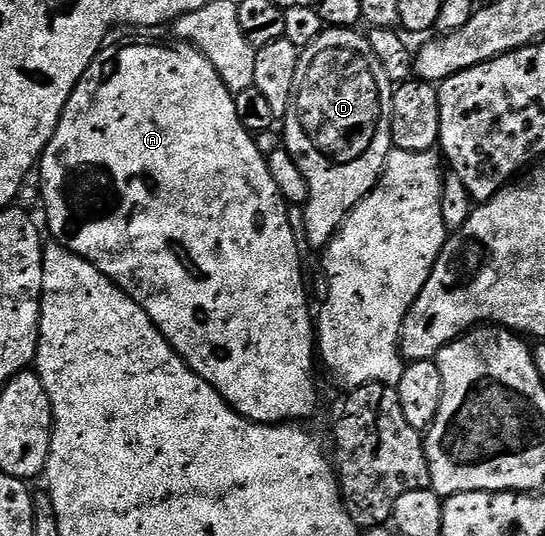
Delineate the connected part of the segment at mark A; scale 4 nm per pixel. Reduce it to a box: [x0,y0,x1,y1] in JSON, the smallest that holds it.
[37,41,319,425]

